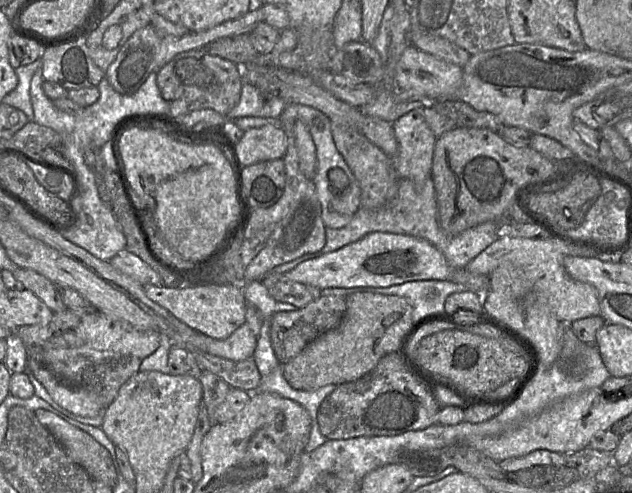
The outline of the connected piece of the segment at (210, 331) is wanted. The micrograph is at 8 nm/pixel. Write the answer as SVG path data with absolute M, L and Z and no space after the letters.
M212 284L206 286L166 287L148 285L144 287L146 296L168 310L181 322L195 331L214 339L226 339L246 323L247 301L242 286Z

